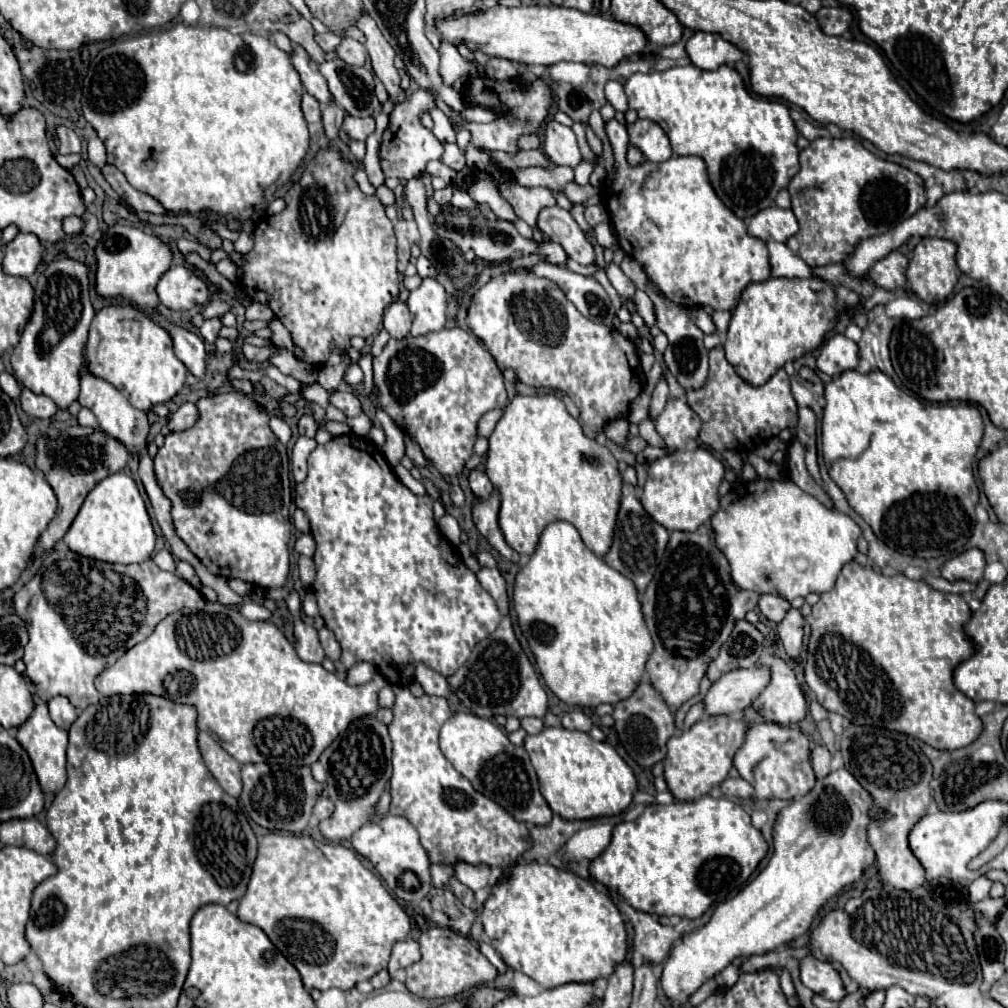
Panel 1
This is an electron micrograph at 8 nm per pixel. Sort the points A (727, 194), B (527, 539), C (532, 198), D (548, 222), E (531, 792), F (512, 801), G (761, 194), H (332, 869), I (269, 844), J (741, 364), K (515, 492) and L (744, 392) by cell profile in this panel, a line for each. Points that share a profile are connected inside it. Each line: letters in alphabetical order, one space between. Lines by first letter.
A G
B K
C
D
E F
H I
J
L

